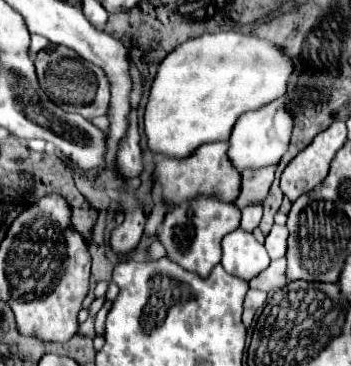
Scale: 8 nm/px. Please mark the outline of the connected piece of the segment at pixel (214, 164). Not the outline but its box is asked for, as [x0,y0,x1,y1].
[154,143,240,209]

